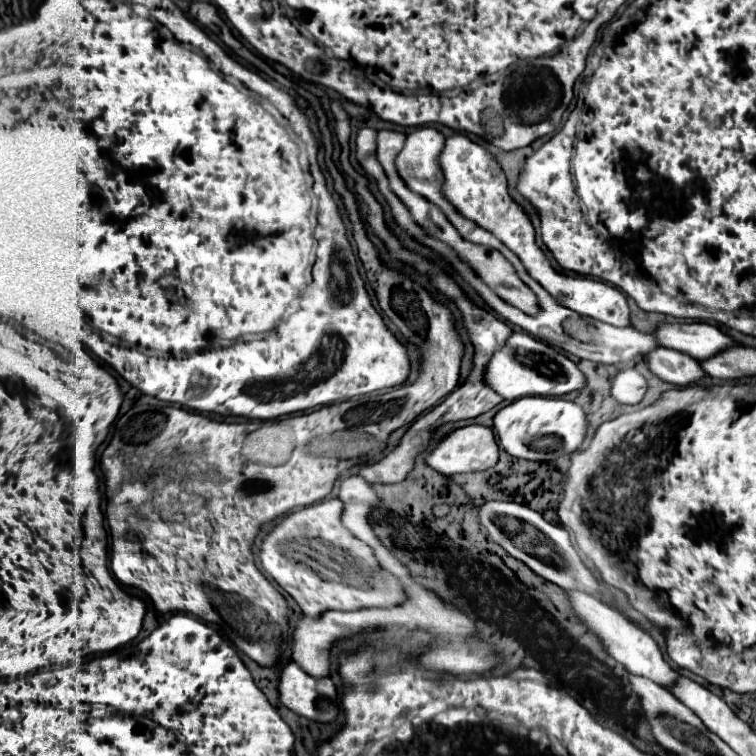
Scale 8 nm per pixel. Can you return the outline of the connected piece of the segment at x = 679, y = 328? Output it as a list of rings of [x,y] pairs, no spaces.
[[[675,323],[675,325],[659,325],[655,331],[659,341],[663,341],[669,349],[679,349],[683,353],[691,353],[691,357],[703,361],[711,359],[717,353],[723,353],[731,347],[739,347],[733,337],[725,335],[719,327],[709,323]]]

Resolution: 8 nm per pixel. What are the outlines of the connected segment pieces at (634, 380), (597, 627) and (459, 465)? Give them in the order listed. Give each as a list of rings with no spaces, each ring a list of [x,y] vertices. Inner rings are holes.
[[[625,369],[621,373],[617,373],[617,377],[613,379],[611,385],[611,395],[625,405],[637,405],[643,401],[645,393],[647,393],[647,379],[635,371],[635,369]]]
[[[567,591],[567,593],[571,597],[573,611],[581,617],[583,623],[587,623],[589,629],[593,629],[597,633],[597,637],[603,641],[603,645],[611,653],[611,657],[621,661],[629,669],[629,673],[647,677],[647,679],[655,681],[657,685],[661,685],[663,689],[669,689],[669,691],[675,687],[675,683],[677,683],[677,679],[681,675],[675,669],[671,669],[671,665],[665,661],[659,645],[653,641],[653,637],[649,633],[639,629],[625,615],[621,615],[617,609],[609,607],[607,603],[595,599],[595,597],[587,595],[587,593],[579,593],[579,591]]]
[[[467,425],[457,431],[453,431],[449,437],[435,443],[431,455],[427,457],[427,465],[431,465],[435,471],[443,475],[457,475],[457,473],[475,473],[485,471],[499,461],[499,443],[495,439],[493,429],[481,427],[481,425]]]

